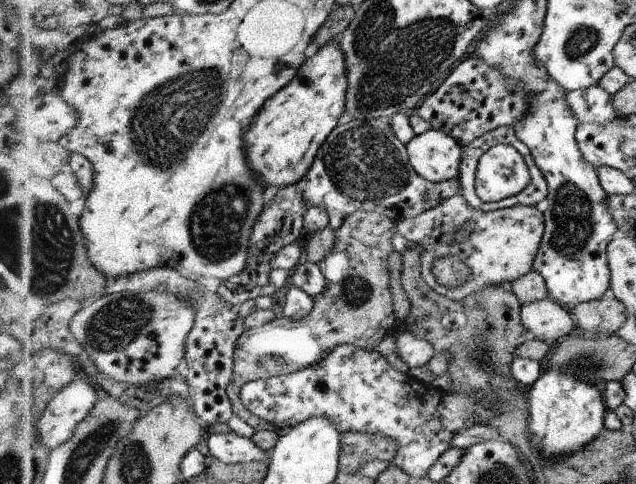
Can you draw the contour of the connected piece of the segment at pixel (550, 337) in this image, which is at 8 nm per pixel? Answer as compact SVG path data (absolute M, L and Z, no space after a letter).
M550 297L521 306L521 322L539 340L555 343L570 336L575 320Z

